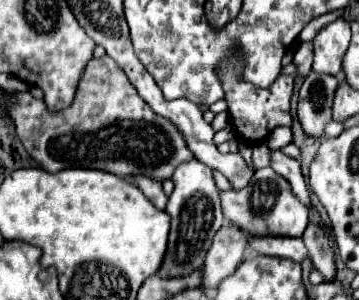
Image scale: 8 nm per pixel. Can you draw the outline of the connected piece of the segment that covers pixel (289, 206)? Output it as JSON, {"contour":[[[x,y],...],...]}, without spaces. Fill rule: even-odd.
{"contour":[[[273,168],[255,170],[249,186],[241,190],[221,192],[223,216],[227,222],[237,224],[249,236],[289,236],[301,238],[309,224],[309,210],[293,196],[289,182],[273,172]]]}

